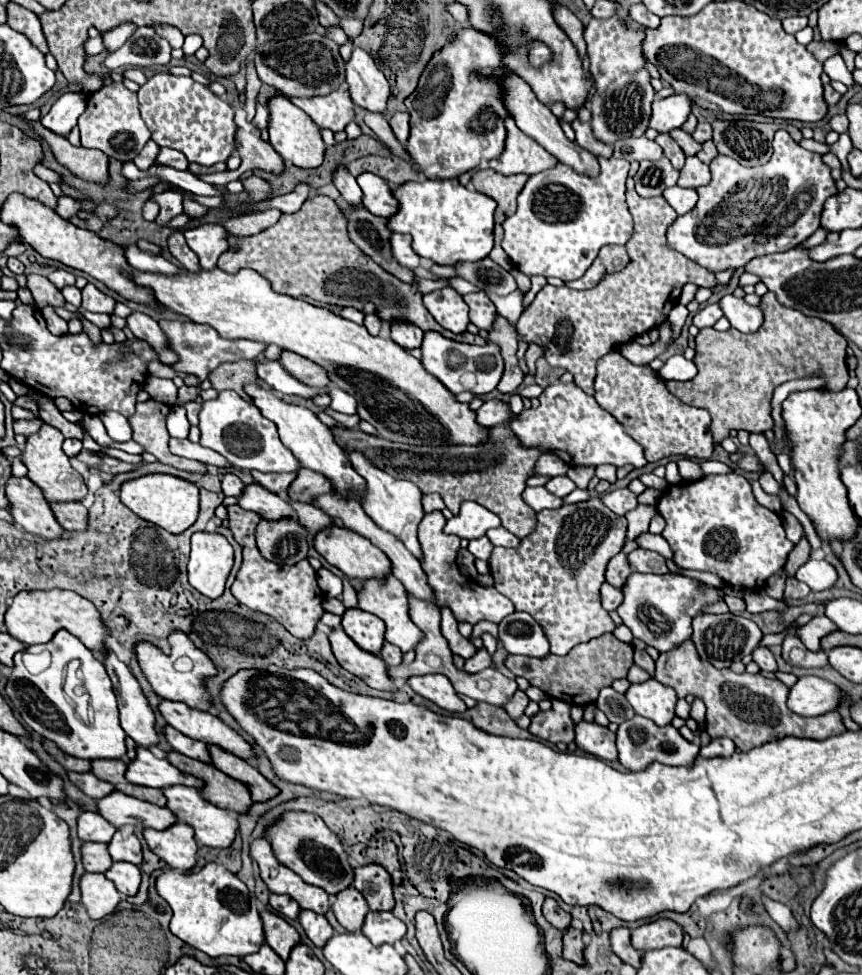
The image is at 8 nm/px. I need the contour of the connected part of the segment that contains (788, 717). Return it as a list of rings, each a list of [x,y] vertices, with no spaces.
[[[687,639],[677,649],[659,655],[655,665],[657,665],[655,679],[667,687],[673,687],[677,697],[695,695],[703,699],[703,703],[707,705],[707,721],[705,721],[707,733],[711,737],[733,739],[739,751],[747,751],[787,735],[825,739],[829,735],[845,731],[845,725],[837,711],[825,713],[821,717],[799,717],[797,713],[791,713],[787,707],[789,687],[783,685],[779,679],[769,679],[763,677],[761,673],[737,675],[731,669],[719,671],[711,663],[701,661],[691,639]]]

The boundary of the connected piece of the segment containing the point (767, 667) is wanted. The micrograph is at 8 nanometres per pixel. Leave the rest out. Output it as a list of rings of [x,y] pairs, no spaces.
[[[757,647],[753,651],[753,661],[761,667],[761,671],[769,671],[769,673],[775,673],[777,671],[777,663],[775,663],[775,657],[769,649],[765,647]]]

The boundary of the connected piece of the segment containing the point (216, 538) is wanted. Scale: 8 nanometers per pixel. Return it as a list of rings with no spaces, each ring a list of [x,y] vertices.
[[[193,533],[191,559],[187,575],[191,587],[209,599],[217,599],[225,591],[225,581],[233,567],[233,547],[219,533]]]

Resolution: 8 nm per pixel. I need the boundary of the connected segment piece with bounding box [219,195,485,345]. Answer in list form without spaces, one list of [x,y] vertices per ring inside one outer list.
[[[315,195],[303,203],[303,207],[293,215],[283,215],[279,223],[253,237],[229,237],[229,245],[239,245],[239,249],[229,249],[219,257],[219,269],[225,273],[237,273],[239,269],[255,269],[263,273],[277,293],[291,297],[313,297],[323,303],[333,303],[341,307],[355,307],[361,313],[375,313],[383,323],[407,321],[417,325],[423,333],[437,331],[447,339],[485,345],[485,339],[471,333],[455,335],[443,329],[421,301],[417,287],[391,277],[383,267],[379,267],[371,257],[363,255],[361,249],[351,241],[347,233],[347,217],[339,205],[323,195]]]

